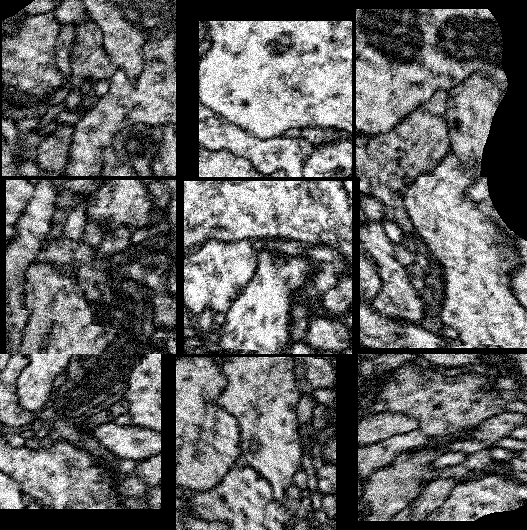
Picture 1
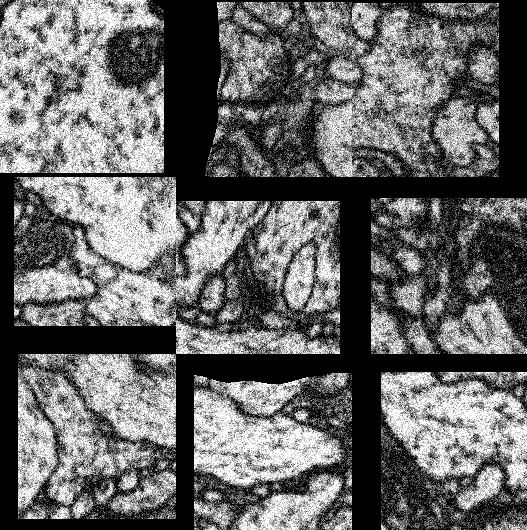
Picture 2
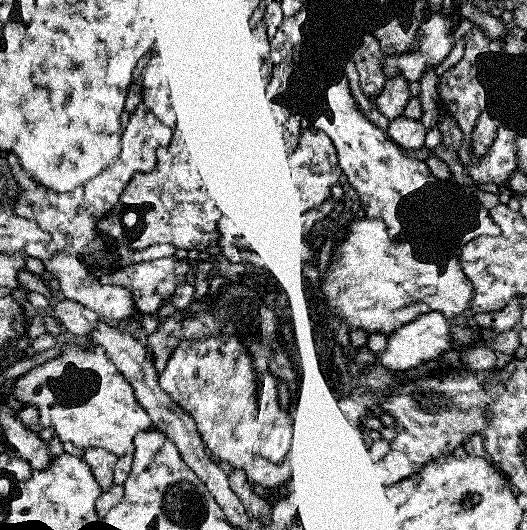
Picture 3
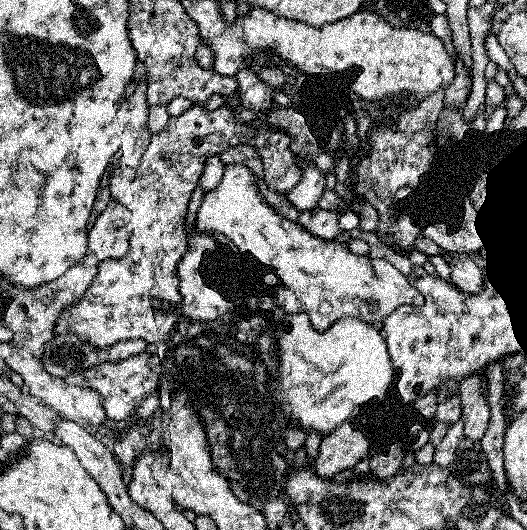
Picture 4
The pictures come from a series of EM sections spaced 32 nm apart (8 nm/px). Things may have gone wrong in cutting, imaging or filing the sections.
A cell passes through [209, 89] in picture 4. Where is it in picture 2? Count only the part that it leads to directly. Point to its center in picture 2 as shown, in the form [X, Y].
[86, 455]

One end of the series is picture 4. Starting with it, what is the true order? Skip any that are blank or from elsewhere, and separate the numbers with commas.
4, 3, 1, 2

